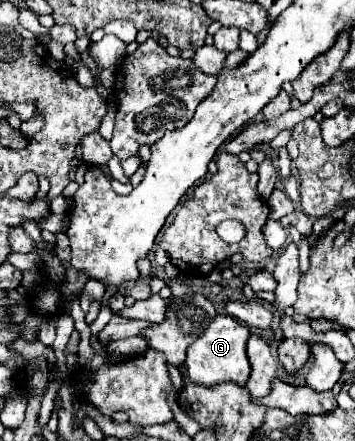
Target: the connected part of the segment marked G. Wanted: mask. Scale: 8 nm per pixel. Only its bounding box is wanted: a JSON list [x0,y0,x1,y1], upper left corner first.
[186,315,250,385]

